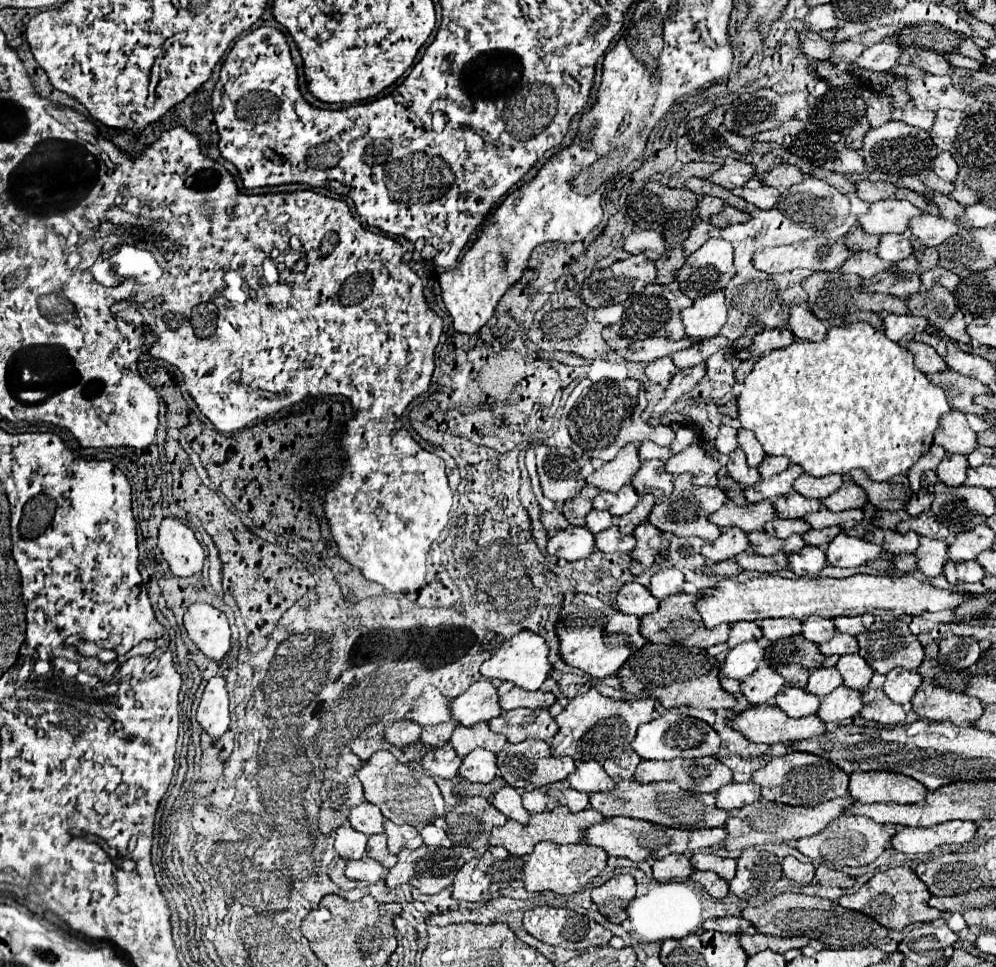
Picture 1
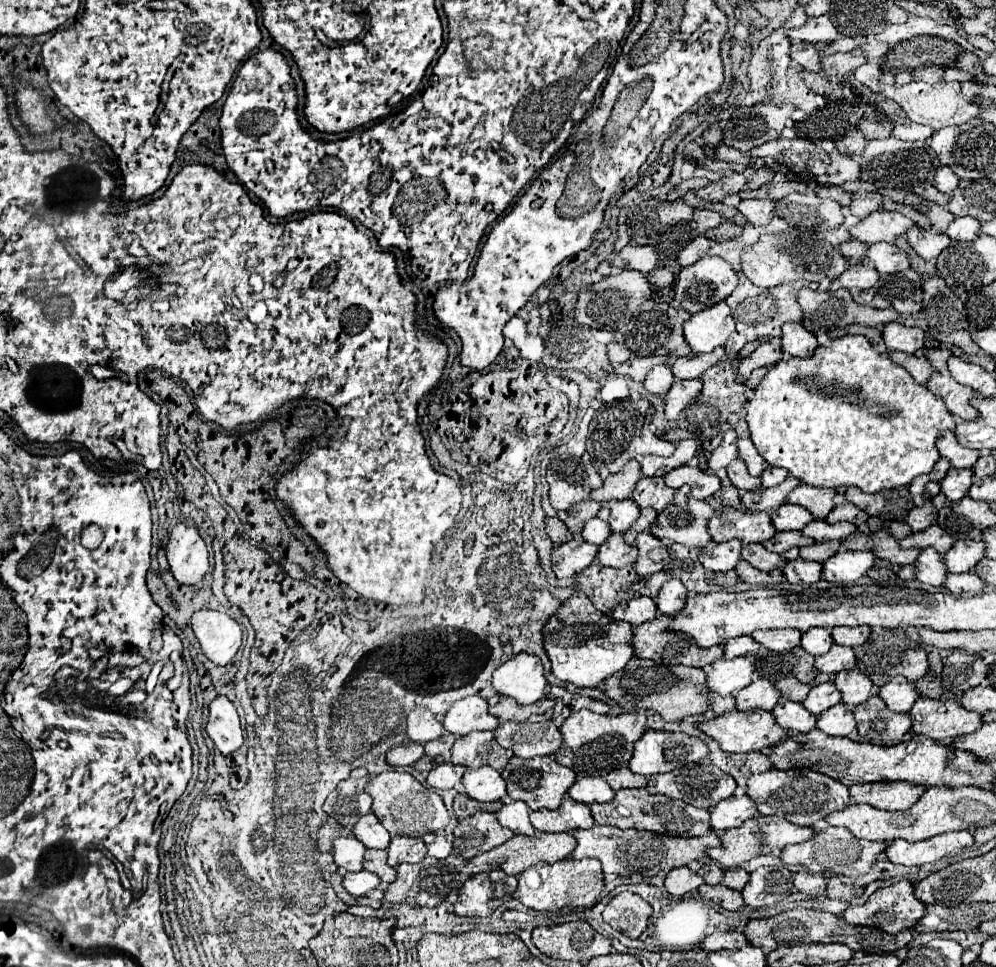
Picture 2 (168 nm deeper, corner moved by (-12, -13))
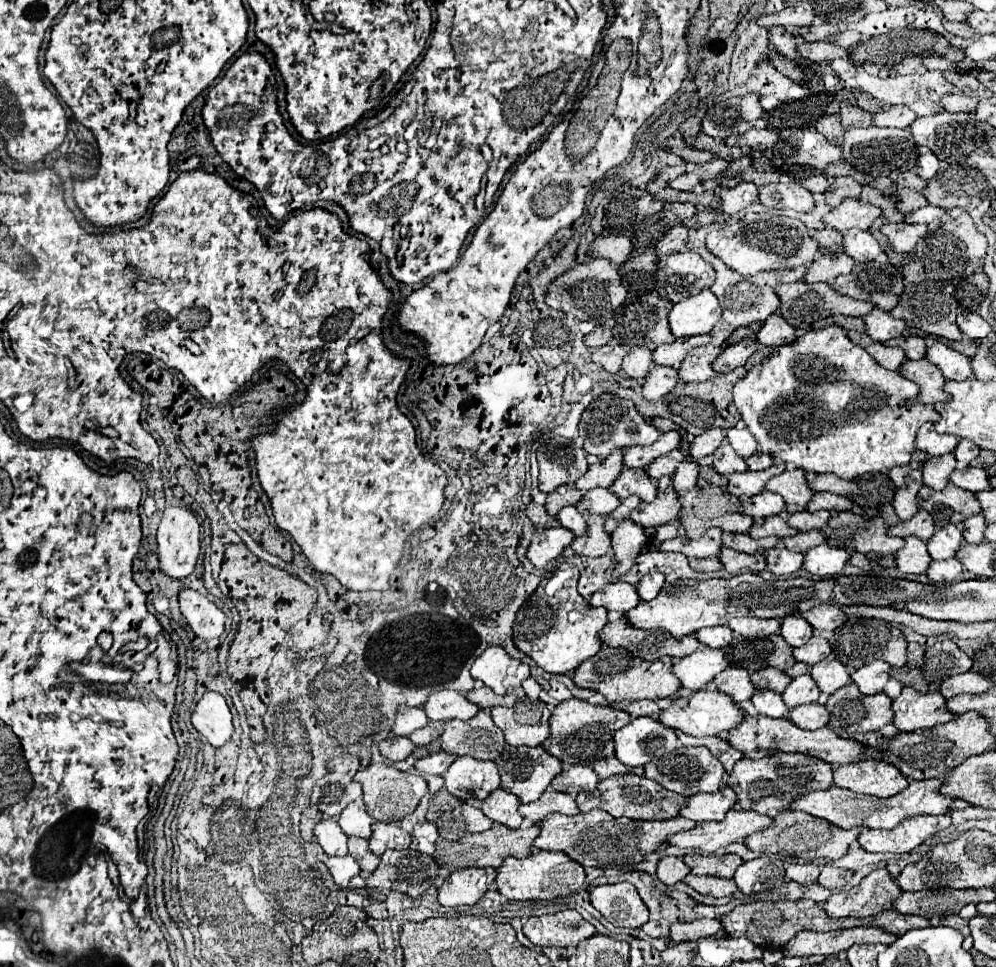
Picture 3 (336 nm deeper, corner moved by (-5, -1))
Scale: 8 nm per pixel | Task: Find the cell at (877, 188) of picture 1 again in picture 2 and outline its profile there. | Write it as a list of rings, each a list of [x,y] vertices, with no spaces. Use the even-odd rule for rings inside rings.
[[[854,192],[854,196],[852,196],[852,204],[850,204],[850,212],[852,212],[854,216],[866,218],[866,216],[872,214],[874,210],[882,208],[882,202],[884,202],[884,196],[880,196],[880,194]]]

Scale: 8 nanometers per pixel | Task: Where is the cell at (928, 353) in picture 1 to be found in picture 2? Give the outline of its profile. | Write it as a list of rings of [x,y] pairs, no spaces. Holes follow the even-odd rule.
[[[890,352],[890,358],[892,358],[894,362],[898,362],[900,366],[904,366],[918,384],[926,384],[928,378],[934,374],[932,366],[928,366],[928,358],[924,358],[924,356],[918,358],[918,356],[914,356],[914,354]]]

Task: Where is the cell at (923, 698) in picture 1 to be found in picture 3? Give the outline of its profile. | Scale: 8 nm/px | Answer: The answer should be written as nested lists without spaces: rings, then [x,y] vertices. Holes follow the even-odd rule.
[[[903,688],[903,692],[893,700],[893,714],[893,724],[903,732],[927,730],[953,718],[939,692],[919,694],[911,688]]]

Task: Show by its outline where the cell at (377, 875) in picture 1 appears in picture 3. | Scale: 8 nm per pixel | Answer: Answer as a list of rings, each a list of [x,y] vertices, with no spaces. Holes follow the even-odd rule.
[[[329,856],[329,858],[325,858],[325,866],[329,868],[329,872],[339,888],[347,888],[349,880],[361,872],[361,868],[353,856],[343,856],[343,858]]]

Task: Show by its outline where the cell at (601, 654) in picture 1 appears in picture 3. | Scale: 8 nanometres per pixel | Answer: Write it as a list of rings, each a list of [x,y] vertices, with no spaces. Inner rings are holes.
[[[569,562],[557,566],[557,570],[549,578],[543,578],[537,590],[523,602],[513,624],[515,648],[531,656],[539,668],[551,674],[567,674],[575,670],[601,648],[597,632],[607,624],[607,610],[593,608],[577,592],[577,580],[577,566]]]

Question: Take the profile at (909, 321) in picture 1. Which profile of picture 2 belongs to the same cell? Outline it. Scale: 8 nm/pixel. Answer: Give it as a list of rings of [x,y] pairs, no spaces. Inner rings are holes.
[[[890,322],[882,328],[882,338],[888,350],[900,350],[906,354],[914,354],[924,348],[924,330],[908,328],[900,322]]]

